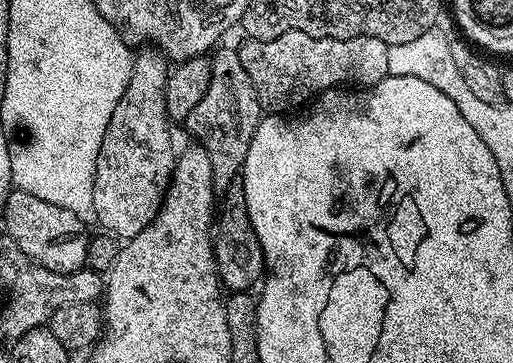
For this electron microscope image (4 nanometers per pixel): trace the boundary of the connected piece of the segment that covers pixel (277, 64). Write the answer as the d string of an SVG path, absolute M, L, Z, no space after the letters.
M288 31L274 39L249 39L242 47L239 47L243 69L247 69L247 77L251 77L253 88L257 90L257 98L260 99L262 108L269 113L292 112L289 111L292 107L297 107L300 103L305 102L308 104L321 92L329 91L333 87L344 88L346 85L352 85L357 89L374 87L379 81L383 81L390 75L387 69L388 52L389 44L379 41L379 37L320 39L298 31Z

